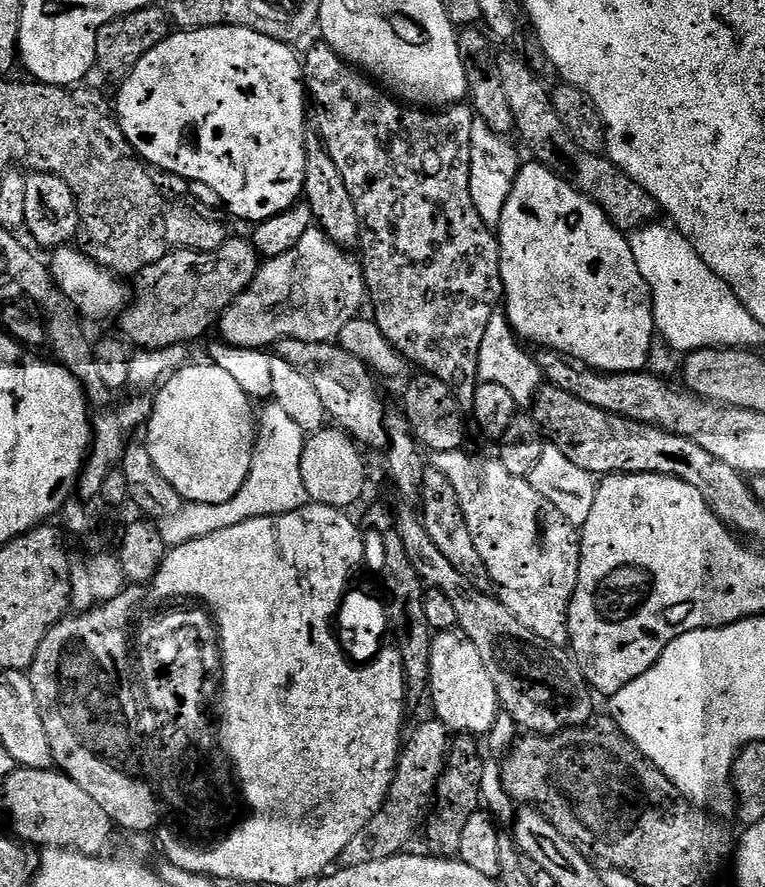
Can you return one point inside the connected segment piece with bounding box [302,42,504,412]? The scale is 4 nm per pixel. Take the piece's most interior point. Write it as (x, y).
(432, 272)

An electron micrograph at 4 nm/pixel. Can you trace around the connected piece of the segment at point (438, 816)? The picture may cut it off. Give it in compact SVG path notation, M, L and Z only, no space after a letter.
M460 734L451 741L450 751L447 761L436 783L436 795L434 797L434 807L426 820L426 832L428 828L428 848L427 851L434 856L447 856L456 858L460 855L462 846L462 829L466 827L466 822L470 822L470 814L481 807L480 804L480 783L483 782L484 768L480 765L480 760L476 757L477 741L471 735Z

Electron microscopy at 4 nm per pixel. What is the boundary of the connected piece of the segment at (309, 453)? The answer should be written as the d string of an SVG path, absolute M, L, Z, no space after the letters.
M325 426L311 433L305 439L302 450L302 482L306 482L309 501L345 510L358 503L364 496L364 483L368 480L363 454L361 445L335 426Z

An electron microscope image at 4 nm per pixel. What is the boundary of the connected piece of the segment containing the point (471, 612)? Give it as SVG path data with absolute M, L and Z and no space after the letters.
M400 506L396 508L395 528L400 538L402 538L403 547L406 549L406 555L410 560L414 570L420 575L420 579L427 587L442 590L446 598L450 598L454 610L458 614L459 631L464 632L478 646L478 654L482 658L486 670L490 673L490 678L494 678L496 693L500 699L500 707L505 712L509 712L514 718L514 722L524 730L532 734L542 736L552 736L556 732L561 732L563 728L581 728L584 724L593 719L592 696L593 689L590 687L587 678L584 676L584 669L576 663L571 651L565 650L561 645L546 642L546 638L538 638L534 630L526 630L514 614L510 614L508 607L502 603L495 595L487 596L487 591L474 587L464 575L438 550L434 538L426 530L423 519L418 515L417 509L412 506Z

